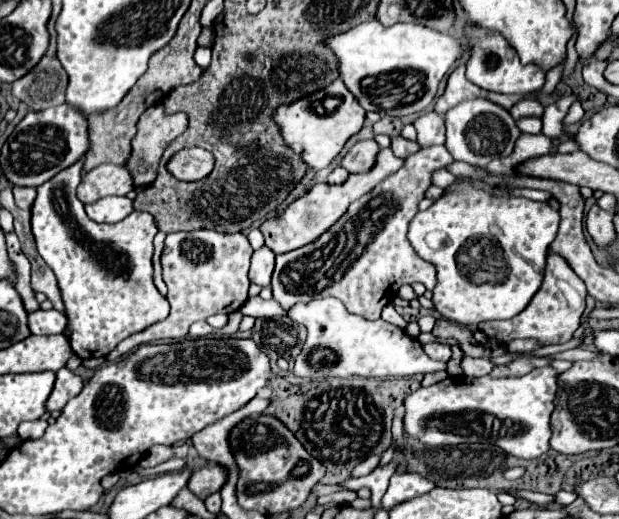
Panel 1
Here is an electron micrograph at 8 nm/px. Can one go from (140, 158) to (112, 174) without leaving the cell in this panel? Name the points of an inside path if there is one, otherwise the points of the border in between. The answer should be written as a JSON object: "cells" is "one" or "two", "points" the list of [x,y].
{"cells":"two","points":[[125,165],[126,169],[129,169],[134,185],[137,187],[137,189]]}

